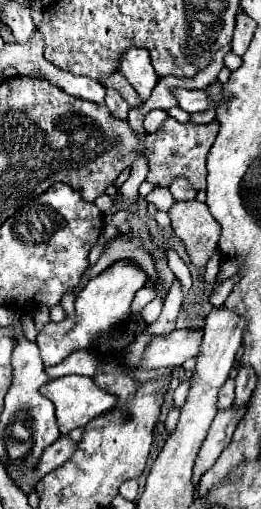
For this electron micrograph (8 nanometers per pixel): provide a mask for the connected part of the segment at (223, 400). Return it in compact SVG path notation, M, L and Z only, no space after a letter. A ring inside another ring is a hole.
M228 379L218 393L218 409L228 409L234 403L234 379Z

